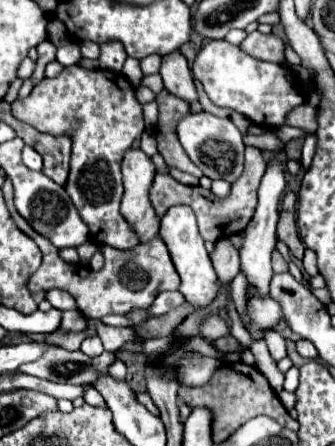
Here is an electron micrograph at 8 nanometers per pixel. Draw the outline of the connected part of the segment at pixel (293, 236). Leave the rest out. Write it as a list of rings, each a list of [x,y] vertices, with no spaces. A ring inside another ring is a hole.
[[[285,191],[283,201],[281,201],[281,213],[279,213],[279,225],[277,225],[277,237],[289,247],[289,251],[297,257],[303,259],[305,245],[301,243],[295,227],[295,193]]]

